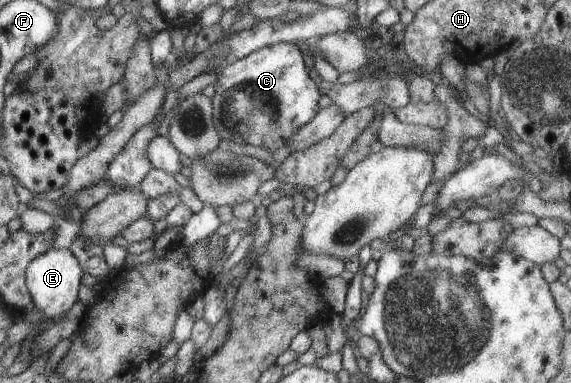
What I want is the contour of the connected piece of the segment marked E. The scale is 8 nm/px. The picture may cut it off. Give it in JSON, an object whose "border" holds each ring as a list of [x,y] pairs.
{"border":[[[67,247],[61,249],[51,248],[49,251],[35,256],[29,264],[27,264],[27,267],[24,269],[24,282],[31,296],[32,304],[35,309],[40,311],[45,320],[52,319],[56,321],[73,305],[73,302],[78,300],[81,275],[81,266],[79,266],[79,262],[77,262]]]}

